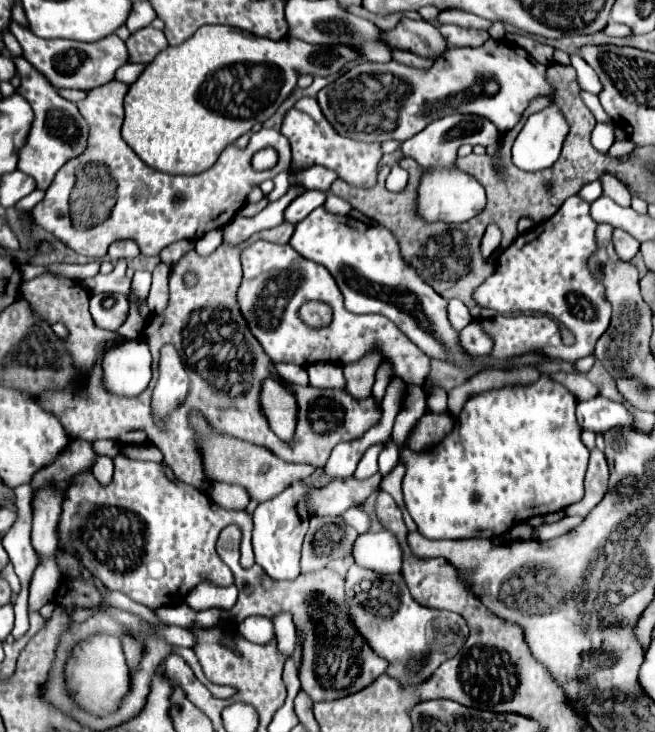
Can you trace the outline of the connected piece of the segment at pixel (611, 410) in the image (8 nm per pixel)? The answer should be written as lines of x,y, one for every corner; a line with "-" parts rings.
597,396
587,402
579,402
577,422
583,430
591,430
591,432
605,432
613,426
633,426
633,418
627,412
627,408
603,396

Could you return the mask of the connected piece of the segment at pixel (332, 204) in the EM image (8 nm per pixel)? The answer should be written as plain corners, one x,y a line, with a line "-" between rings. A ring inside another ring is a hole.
329,194
327,196
327,202
325,202
325,208
331,212
331,214
349,214
353,208
339,196
335,194

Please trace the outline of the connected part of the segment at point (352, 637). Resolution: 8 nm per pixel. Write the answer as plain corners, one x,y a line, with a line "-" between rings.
231,524
223,528
216,543
219,556
233,570
235,586
239,588
239,600
229,614
233,622
241,622
249,616
275,618
283,612
289,612
293,616
301,640
301,666
299,666
301,688
311,696
313,702
337,700
355,694
367,688
371,682
375,682
375,678
385,674
387,660
379,658
379,654
371,650
369,642
359,634
359,630
355,630
355,624
351,622
349,602
345,600
343,576
331,572
329,568
323,568
313,574
301,574
295,582
273,582
259,566
253,566
249,570
241,568
240,542
239,526

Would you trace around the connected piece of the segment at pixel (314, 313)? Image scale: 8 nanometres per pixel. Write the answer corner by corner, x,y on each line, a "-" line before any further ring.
307,302
301,308
301,318
311,328
323,328
331,322
331,308
321,302

